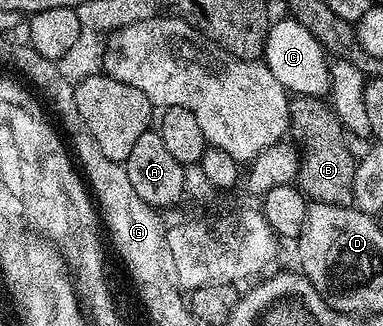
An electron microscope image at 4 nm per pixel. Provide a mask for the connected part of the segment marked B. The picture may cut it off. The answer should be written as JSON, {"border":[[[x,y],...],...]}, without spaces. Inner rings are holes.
{"border":[[[301,95],[290,100],[291,126],[289,135],[301,148],[299,178],[297,186],[308,200],[325,205],[350,207],[355,202],[353,177],[355,176],[356,156],[351,156],[347,148],[348,136],[343,123],[326,98],[314,95]]]}

